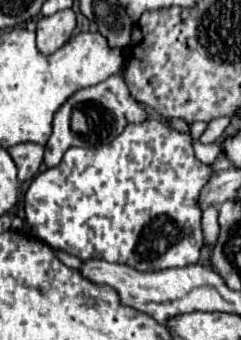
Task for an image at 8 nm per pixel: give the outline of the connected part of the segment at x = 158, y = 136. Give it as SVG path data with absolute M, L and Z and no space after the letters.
M149 116L139 124L127 124L125 130L109 144L99 146L99 148L69 148L63 156L63 160L59 162L59 166L55 168L47 168L41 174L37 174L33 178L33 182L29 184L27 192L25 192L25 212L27 212L27 222L31 224L33 236L41 238L43 242L47 242L51 248L63 248L69 254L77 256L79 260L87 260L87 258L105 258L107 262L117 262L117 264L129 264L131 268L139 270L139 272L159 272L159 270L167 270L167 268L181 268L181 266L191 266L197 264L201 248L203 248L203 228L201 228L201 206L199 206L199 194L203 190L203 186L209 182L211 170L209 166L201 164L195 154L193 154L193 146L191 146L191 138L189 134L179 134L177 130L173 130L171 126L163 124L159 118Z

